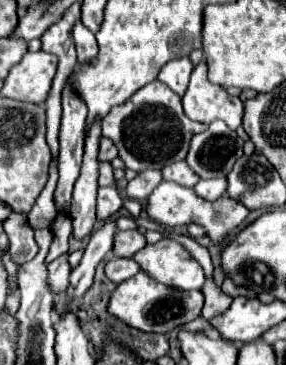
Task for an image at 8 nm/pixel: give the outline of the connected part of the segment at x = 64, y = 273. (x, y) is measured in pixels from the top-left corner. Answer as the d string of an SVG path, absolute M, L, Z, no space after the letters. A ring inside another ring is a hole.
M69 252L63 254L63 256L59 256L57 260L53 260L47 266L47 270L49 270L49 286L51 286L53 294L57 294L57 292L61 292L61 290L67 288L67 280L71 276L71 266L69 266L67 258L69 258Z

